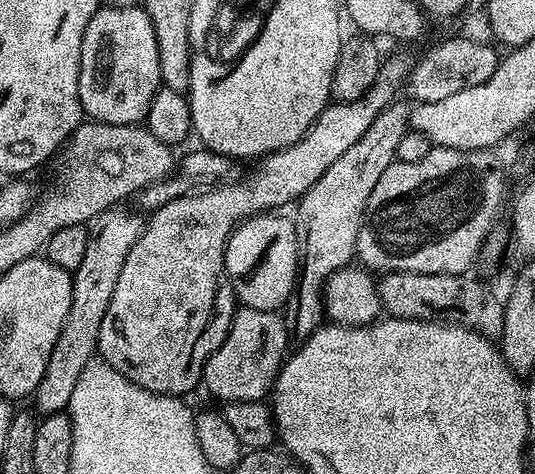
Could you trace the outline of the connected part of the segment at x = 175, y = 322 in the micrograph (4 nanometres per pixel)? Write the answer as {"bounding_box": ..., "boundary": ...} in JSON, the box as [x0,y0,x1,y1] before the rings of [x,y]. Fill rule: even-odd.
{"bounding_box":[99,52,417,397],"boundary":[[[408,52],[387,53],[386,59],[378,70],[378,78],[374,78],[374,86],[362,94],[362,98],[351,100],[348,104],[329,102],[318,114],[318,118],[288,148],[270,152],[259,161],[257,172],[241,175],[240,179],[221,184],[218,188],[197,191],[182,198],[174,198],[174,202],[166,202],[156,212],[147,217],[141,227],[138,242],[126,254],[126,262],[122,262],[122,274],[118,274],[118,286],[114,286],[114,298],[110,298],[110,306],[106,306],[106,318],[102,318],[100,331],[99,355],[104,363],[114,366],[130,382],[142,386],[158,396],[183,397],[183,392],[191,390],[195,384],[201,383],[206,362],[218,350],[218,346],[226,338],[232,325],[232,313],[238,307],[238,301],[232,291],[232,283],[224,270],[224,255],[230,234],[250,216],[259,216],[269,210],[280,210],[283,204],[299,201],[370,130],[370,122],[382,114],[387,104],[397,99],[396,91],[403,89],[408,83],[408,76],[415,66],[417,57]]]}

